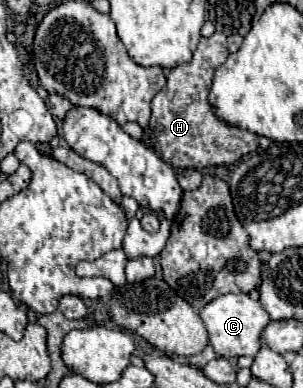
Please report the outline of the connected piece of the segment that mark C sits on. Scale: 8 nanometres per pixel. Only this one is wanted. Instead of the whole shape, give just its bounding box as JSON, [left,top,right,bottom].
[200,294,270,358]

